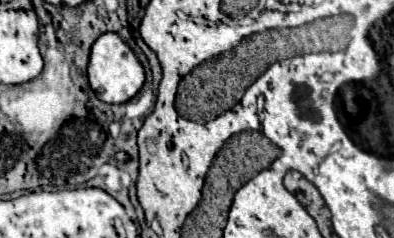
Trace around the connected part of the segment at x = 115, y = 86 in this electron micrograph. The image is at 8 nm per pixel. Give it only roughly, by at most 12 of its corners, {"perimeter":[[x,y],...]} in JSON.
{"perimeter":[[101,34],[89,84],[107,104],[129,102],[145,70],[119,34]]}

